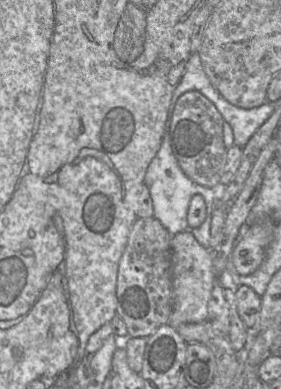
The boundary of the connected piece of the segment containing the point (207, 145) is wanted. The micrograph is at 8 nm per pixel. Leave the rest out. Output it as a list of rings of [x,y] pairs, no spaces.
[[[195,90],[182,94],[171,114],[170,145],[173,155],[184,174],[202,186],[217,186],[224,172],[228,150],[223,141],[224,122],[215,104]]]

